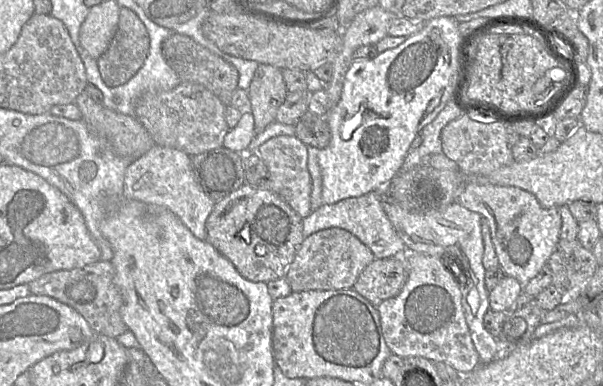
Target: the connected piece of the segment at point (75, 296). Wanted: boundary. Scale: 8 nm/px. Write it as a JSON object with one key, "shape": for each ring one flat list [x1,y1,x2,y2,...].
{"shape":[[98,261,80,268,58,270,41,276,29,283,31,294,45,295,56,299,78,311,96,335,117,338,128,327,120,309,122,295,114,283,115,269,111,261]]}

